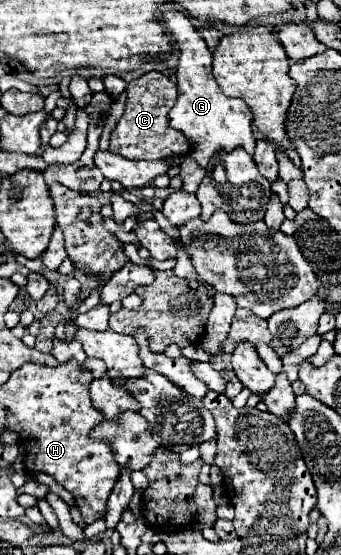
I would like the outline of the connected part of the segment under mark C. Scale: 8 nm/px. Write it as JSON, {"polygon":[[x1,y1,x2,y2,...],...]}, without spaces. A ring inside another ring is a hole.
{"polygon":[[150,71,134,81,128,83,128,95,126,95,126,109,122,119,112,131,110,137,110,151,120,153,128,159,166,159,176,155,186,155,190,149,190,143,184,135,180,135,176,129,168,127,168,105,174,105,176,101,176,83,168,79,166,75,158,71]]}

